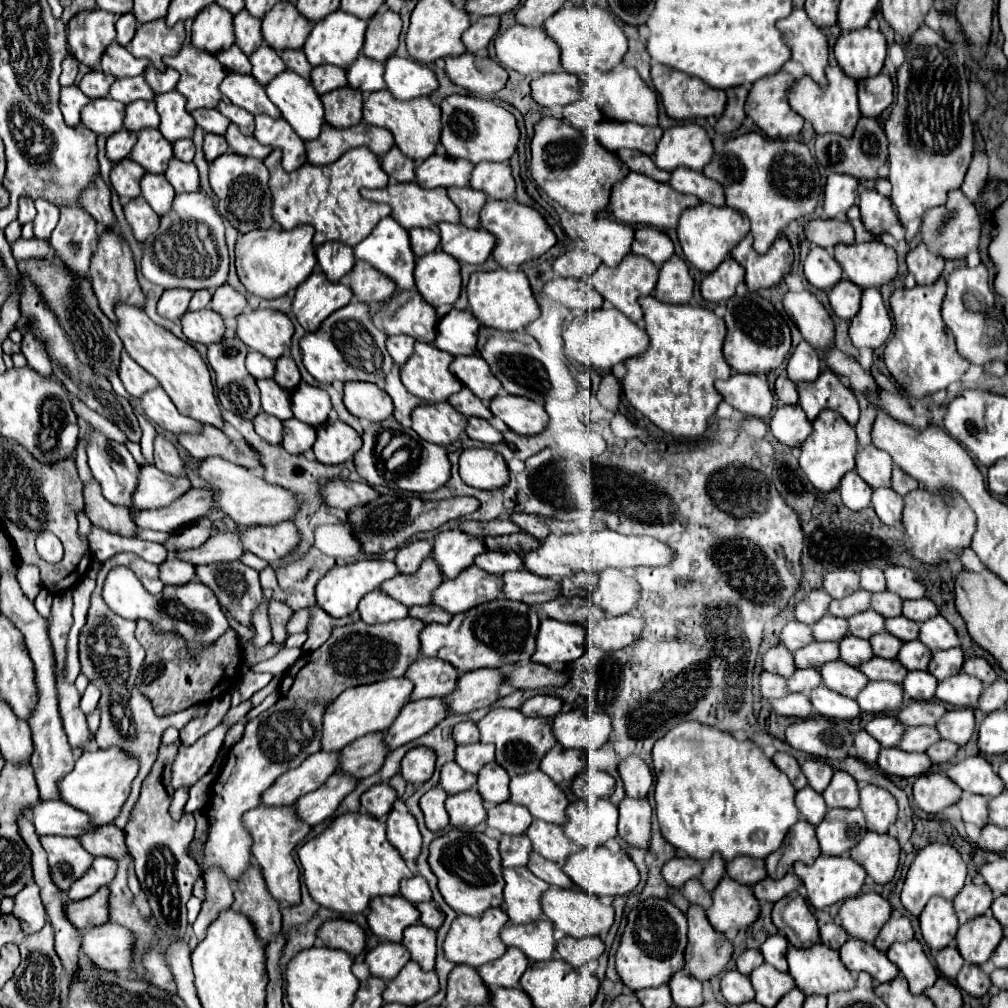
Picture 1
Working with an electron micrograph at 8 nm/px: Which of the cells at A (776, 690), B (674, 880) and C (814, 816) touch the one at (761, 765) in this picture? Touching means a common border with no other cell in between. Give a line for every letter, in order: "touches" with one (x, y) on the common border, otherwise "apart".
A: apart
B: touches (693, 858)
C: touches (795, 805)

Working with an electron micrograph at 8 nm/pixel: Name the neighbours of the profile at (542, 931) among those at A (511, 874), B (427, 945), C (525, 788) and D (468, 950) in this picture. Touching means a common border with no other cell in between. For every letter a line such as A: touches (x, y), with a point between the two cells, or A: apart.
A: touches (522, 923)
B: apart
C: apart
D: touches (500, 937)

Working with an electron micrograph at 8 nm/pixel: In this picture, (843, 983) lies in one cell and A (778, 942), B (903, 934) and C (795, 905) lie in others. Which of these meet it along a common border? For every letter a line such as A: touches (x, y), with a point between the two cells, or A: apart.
A: touches (786, 959)
B: apart
C: touches (803, 947)

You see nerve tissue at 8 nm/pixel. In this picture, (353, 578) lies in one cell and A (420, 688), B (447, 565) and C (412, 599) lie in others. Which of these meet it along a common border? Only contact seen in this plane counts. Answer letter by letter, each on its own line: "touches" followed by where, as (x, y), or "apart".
A: apart
B: apart
C: touches (388, 579)

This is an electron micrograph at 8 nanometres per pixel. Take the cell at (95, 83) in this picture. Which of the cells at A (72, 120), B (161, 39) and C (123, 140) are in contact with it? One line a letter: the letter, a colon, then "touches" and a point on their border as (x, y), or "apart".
A: touches (83, 92)
B: apart
C: apart

